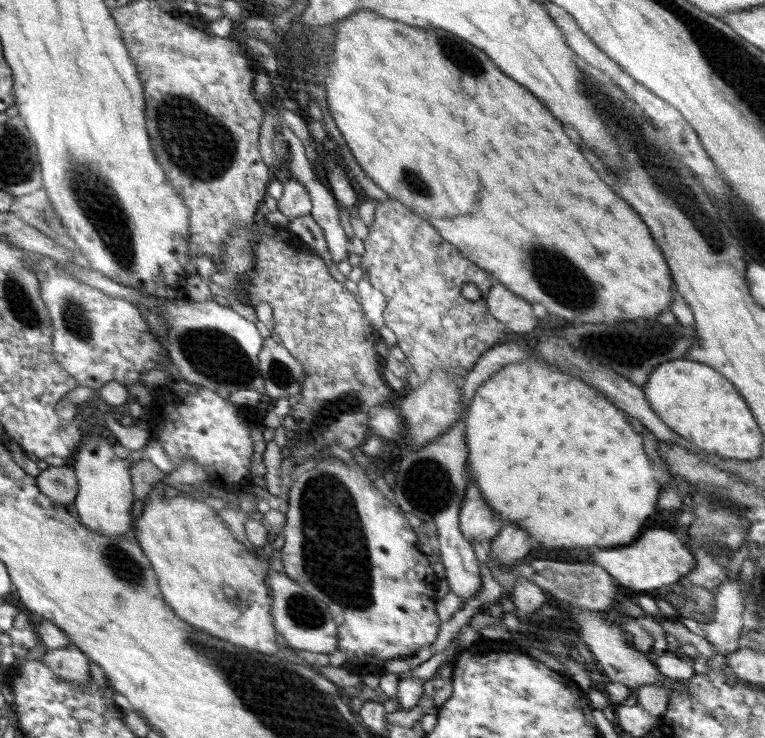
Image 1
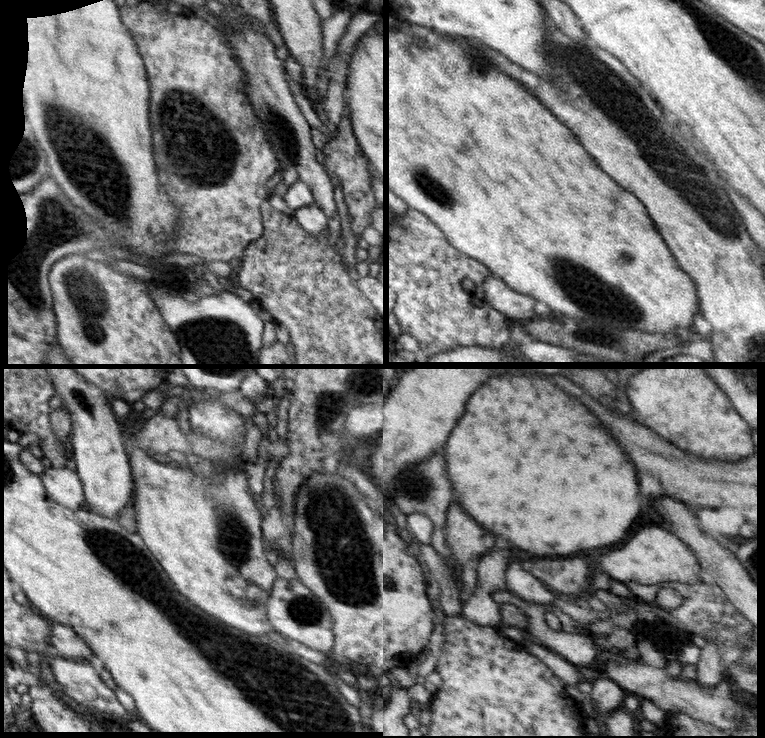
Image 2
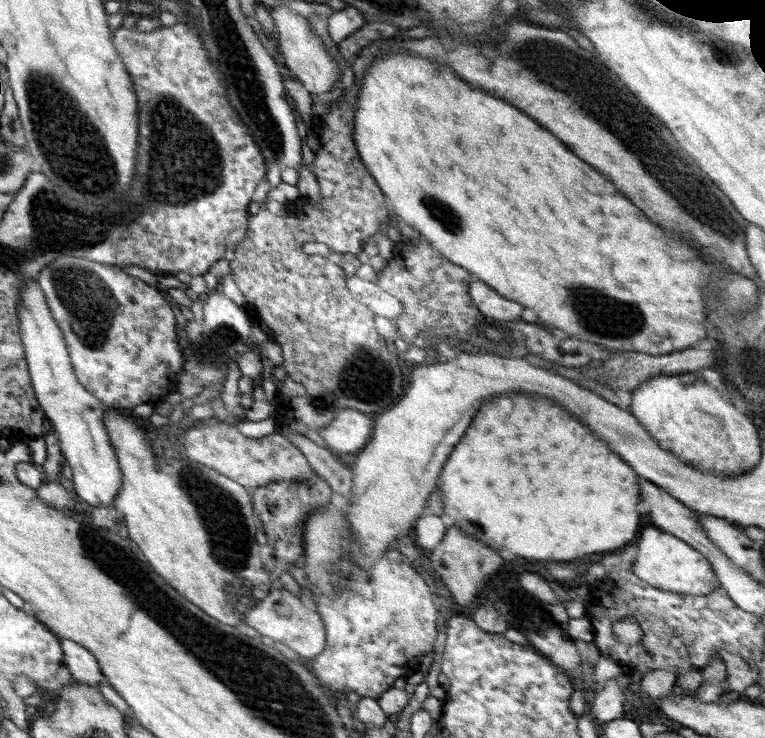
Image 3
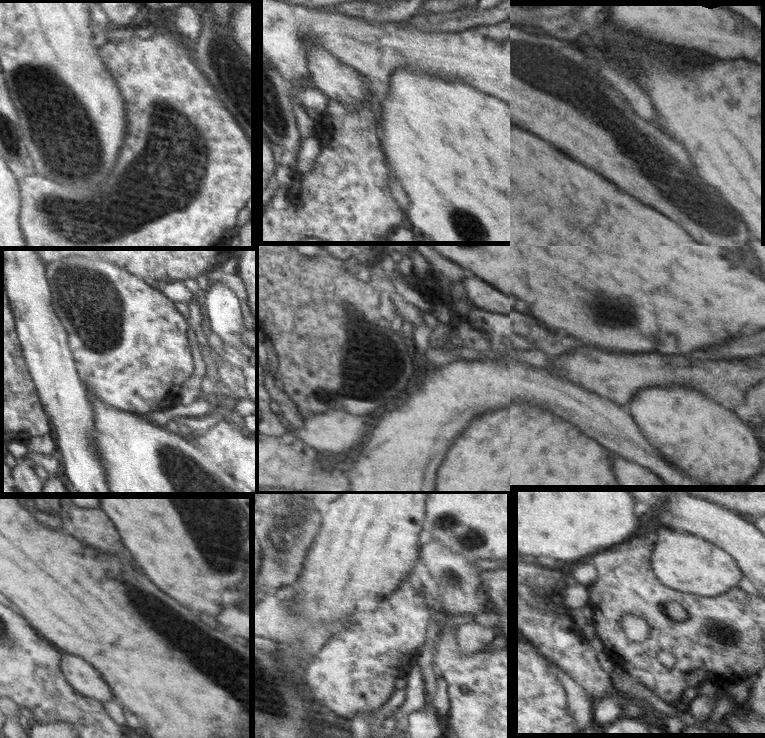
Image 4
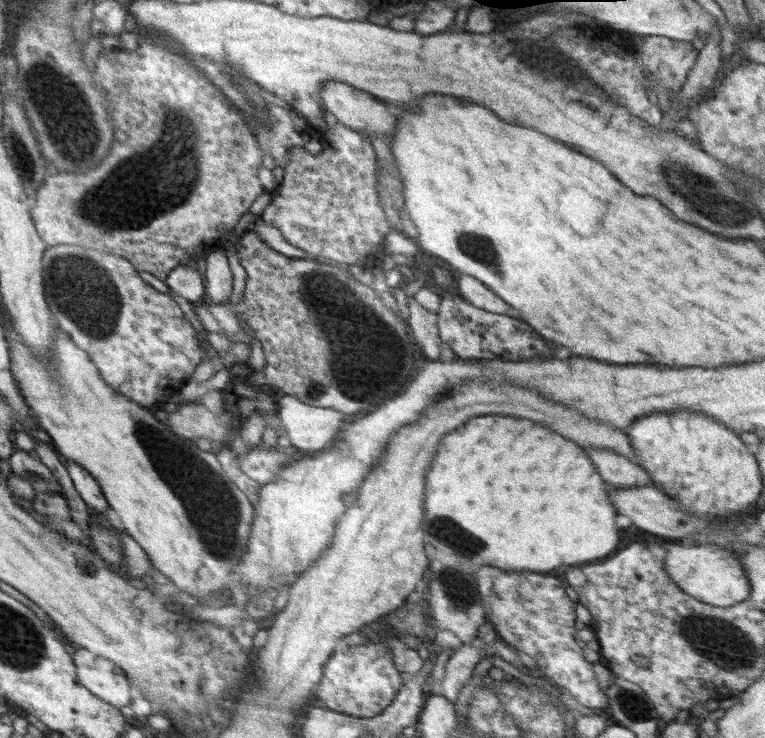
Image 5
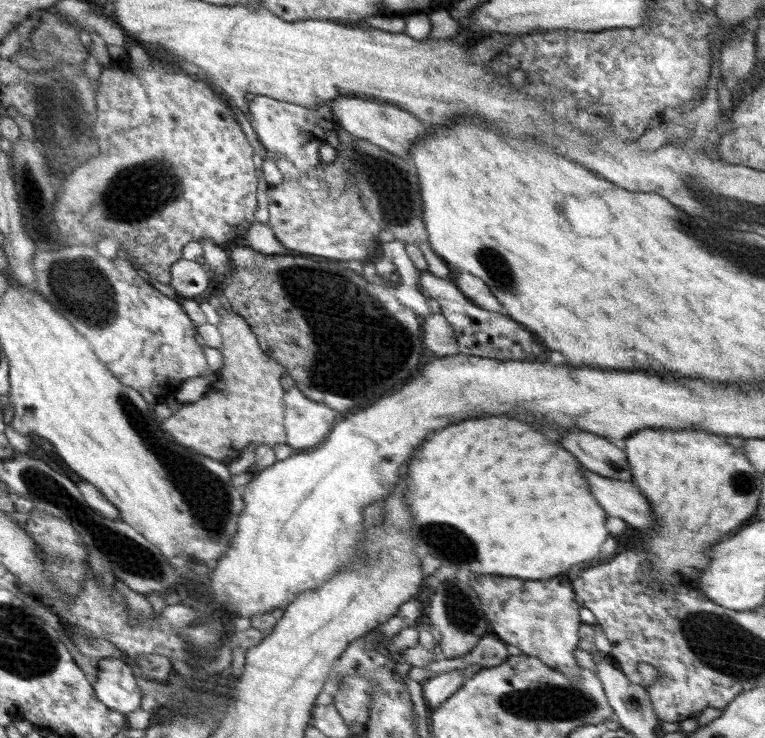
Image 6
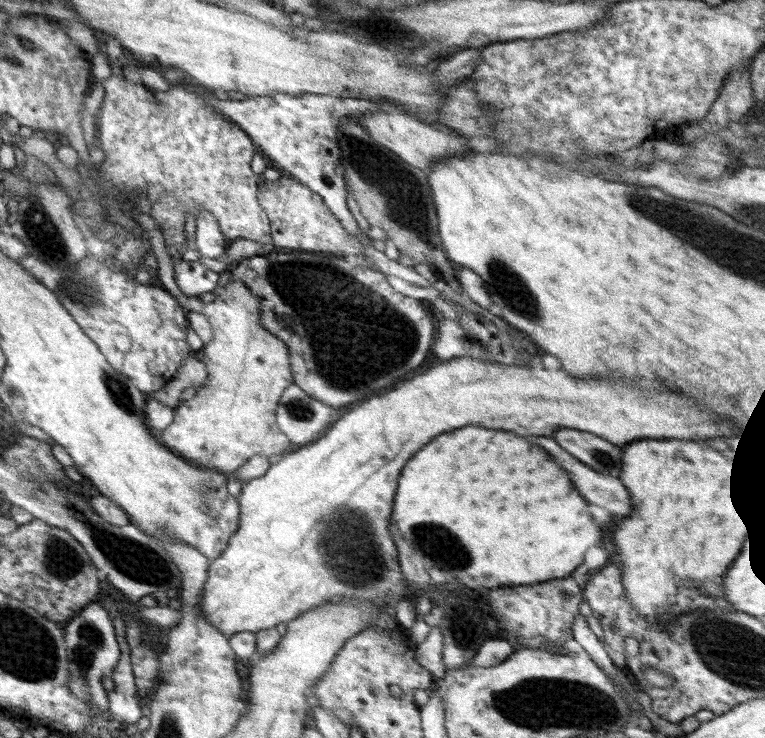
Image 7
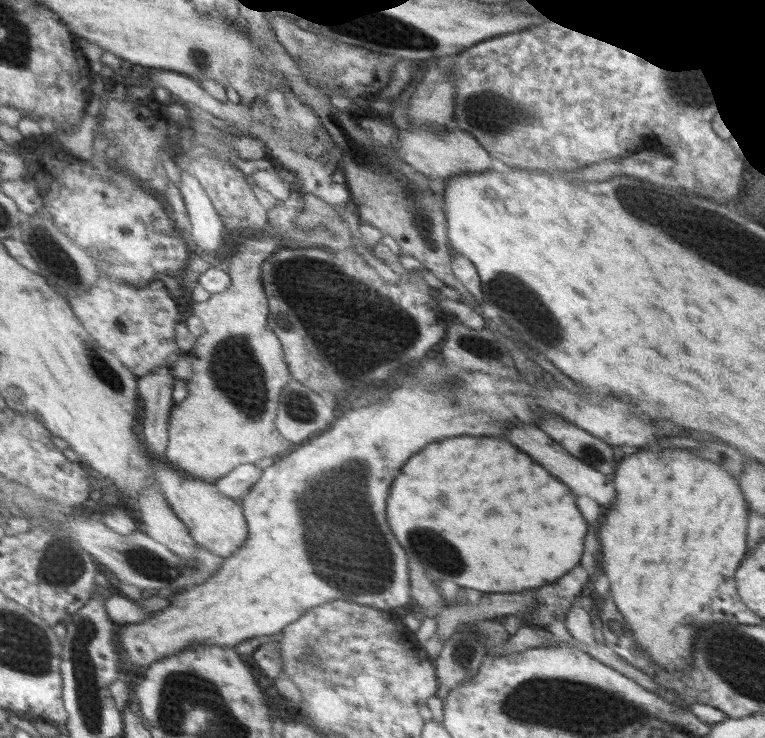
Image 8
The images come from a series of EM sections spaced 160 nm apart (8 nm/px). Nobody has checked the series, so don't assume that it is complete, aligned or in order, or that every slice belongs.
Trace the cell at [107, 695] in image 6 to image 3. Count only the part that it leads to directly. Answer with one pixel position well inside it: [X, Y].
[86, 670]

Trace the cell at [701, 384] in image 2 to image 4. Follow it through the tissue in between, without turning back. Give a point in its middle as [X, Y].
[710, 444]

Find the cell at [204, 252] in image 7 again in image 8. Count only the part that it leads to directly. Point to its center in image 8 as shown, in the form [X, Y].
[207, 229]

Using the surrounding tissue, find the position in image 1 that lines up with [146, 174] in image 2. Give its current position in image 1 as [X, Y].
[139, 180]

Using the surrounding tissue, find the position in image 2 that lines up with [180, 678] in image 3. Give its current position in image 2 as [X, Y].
[184, 672]

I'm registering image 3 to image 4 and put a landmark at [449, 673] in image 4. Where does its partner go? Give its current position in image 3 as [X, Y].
[453, 671]

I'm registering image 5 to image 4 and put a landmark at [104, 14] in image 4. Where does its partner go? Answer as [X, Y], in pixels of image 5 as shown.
[109, 11]

